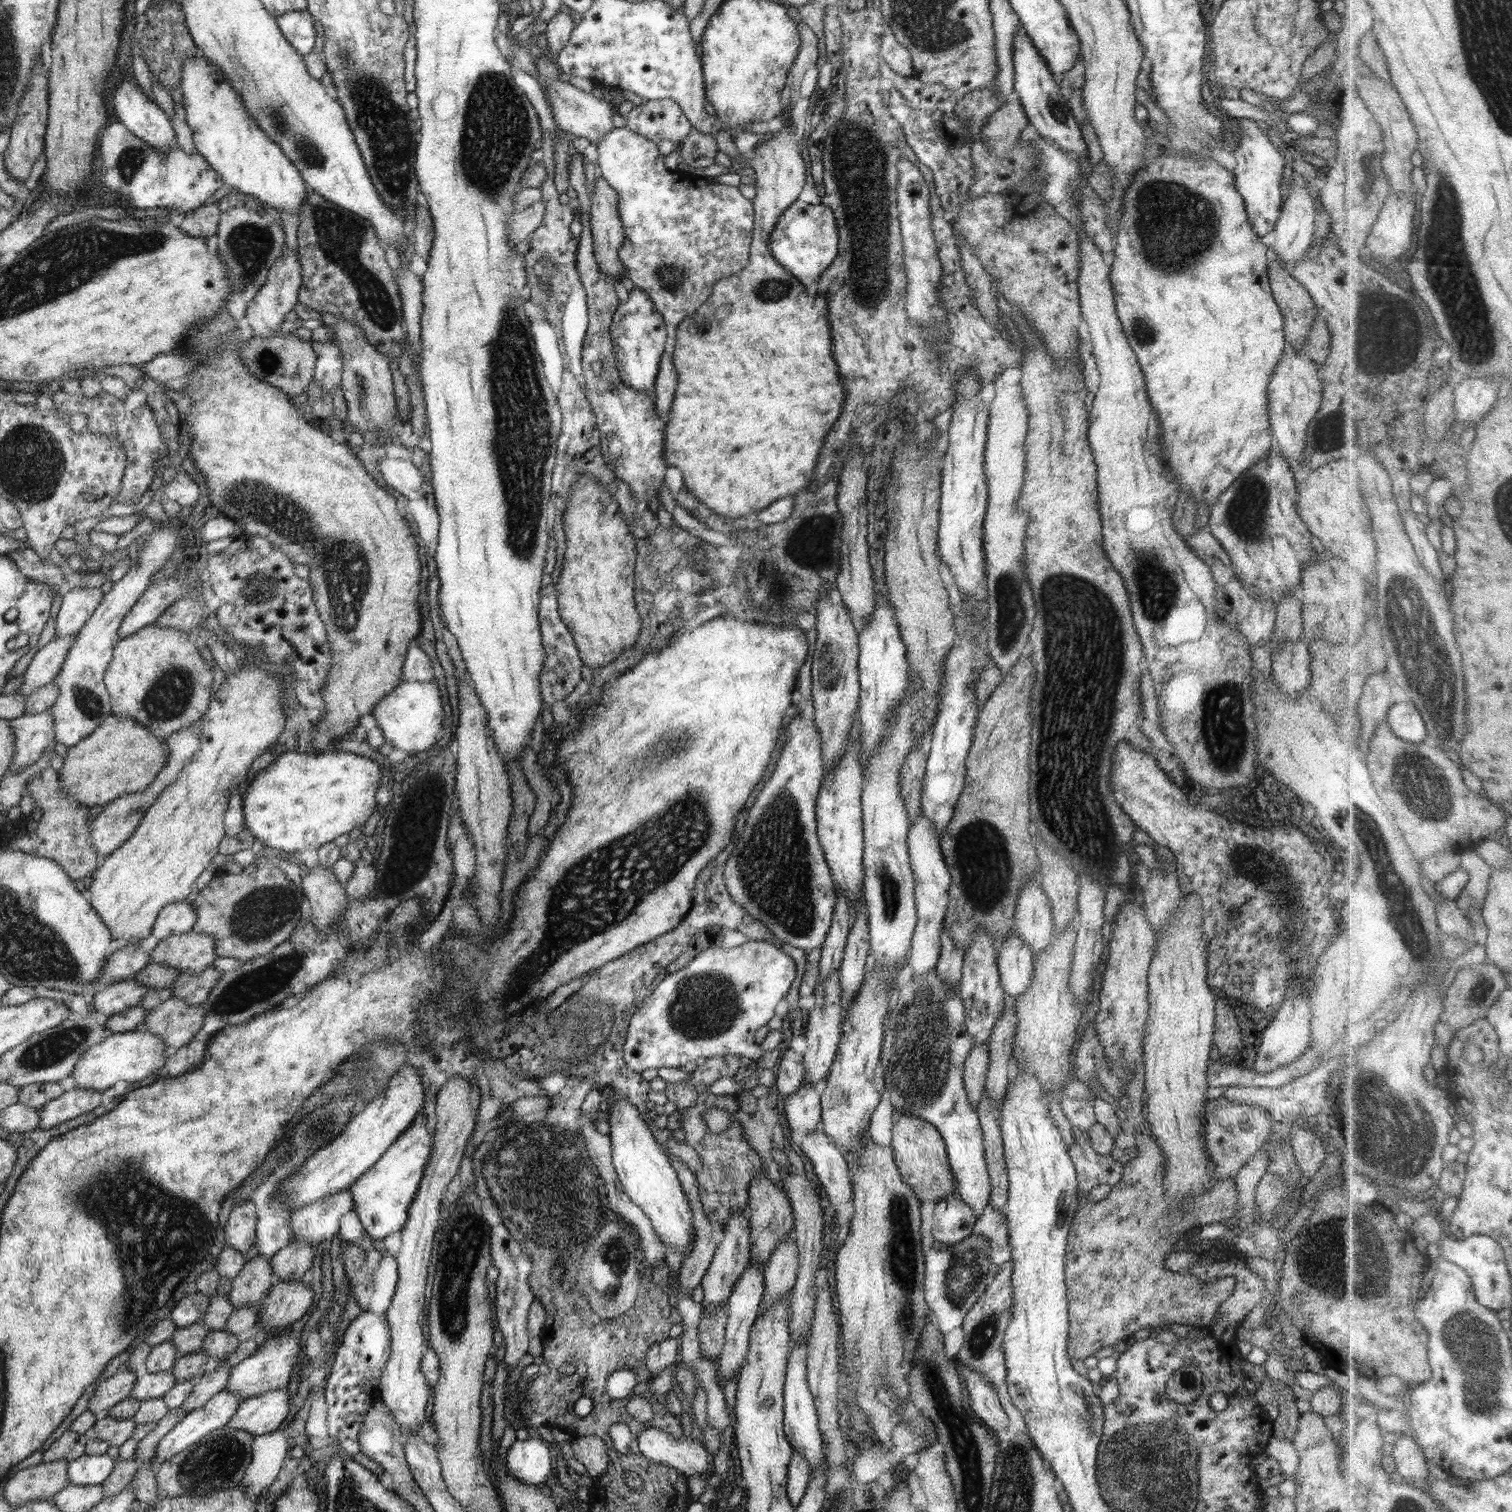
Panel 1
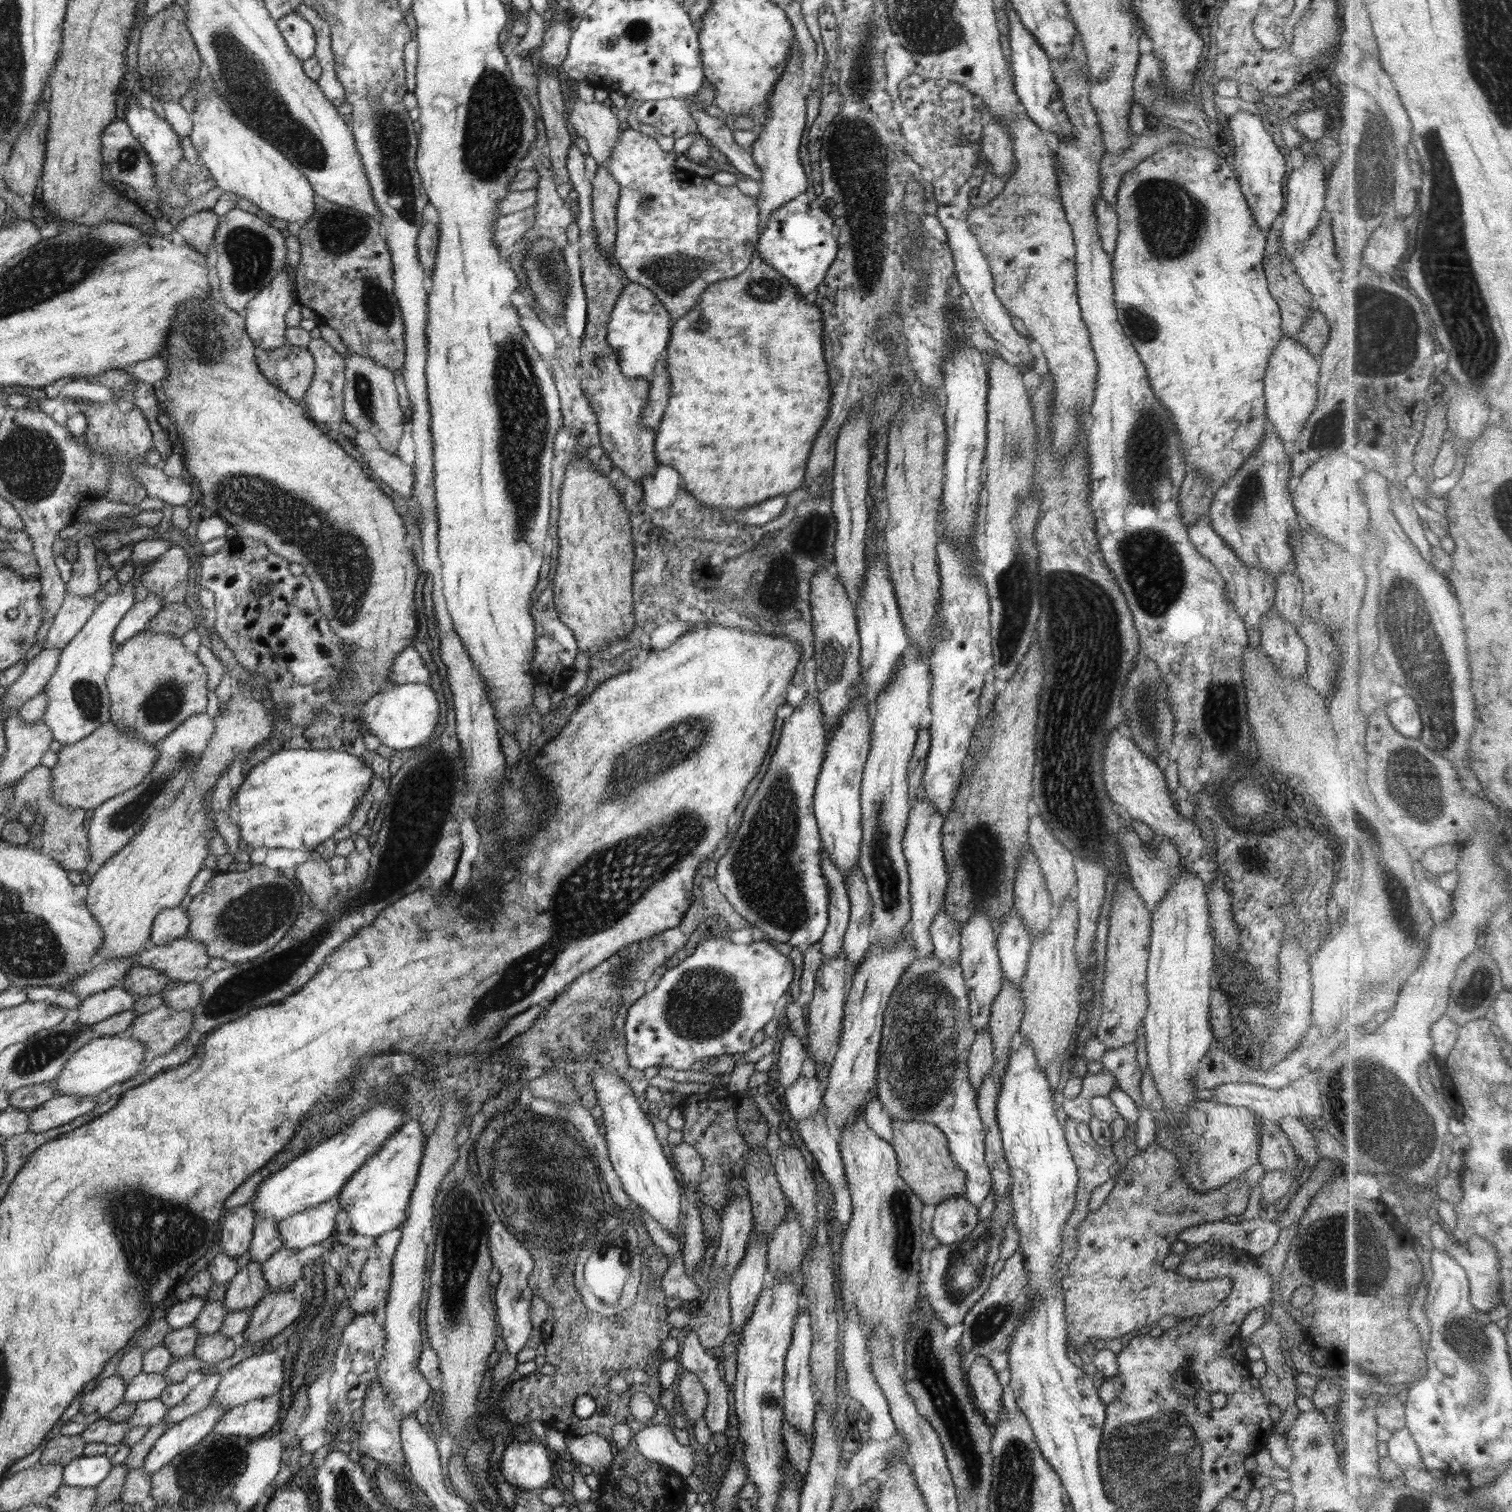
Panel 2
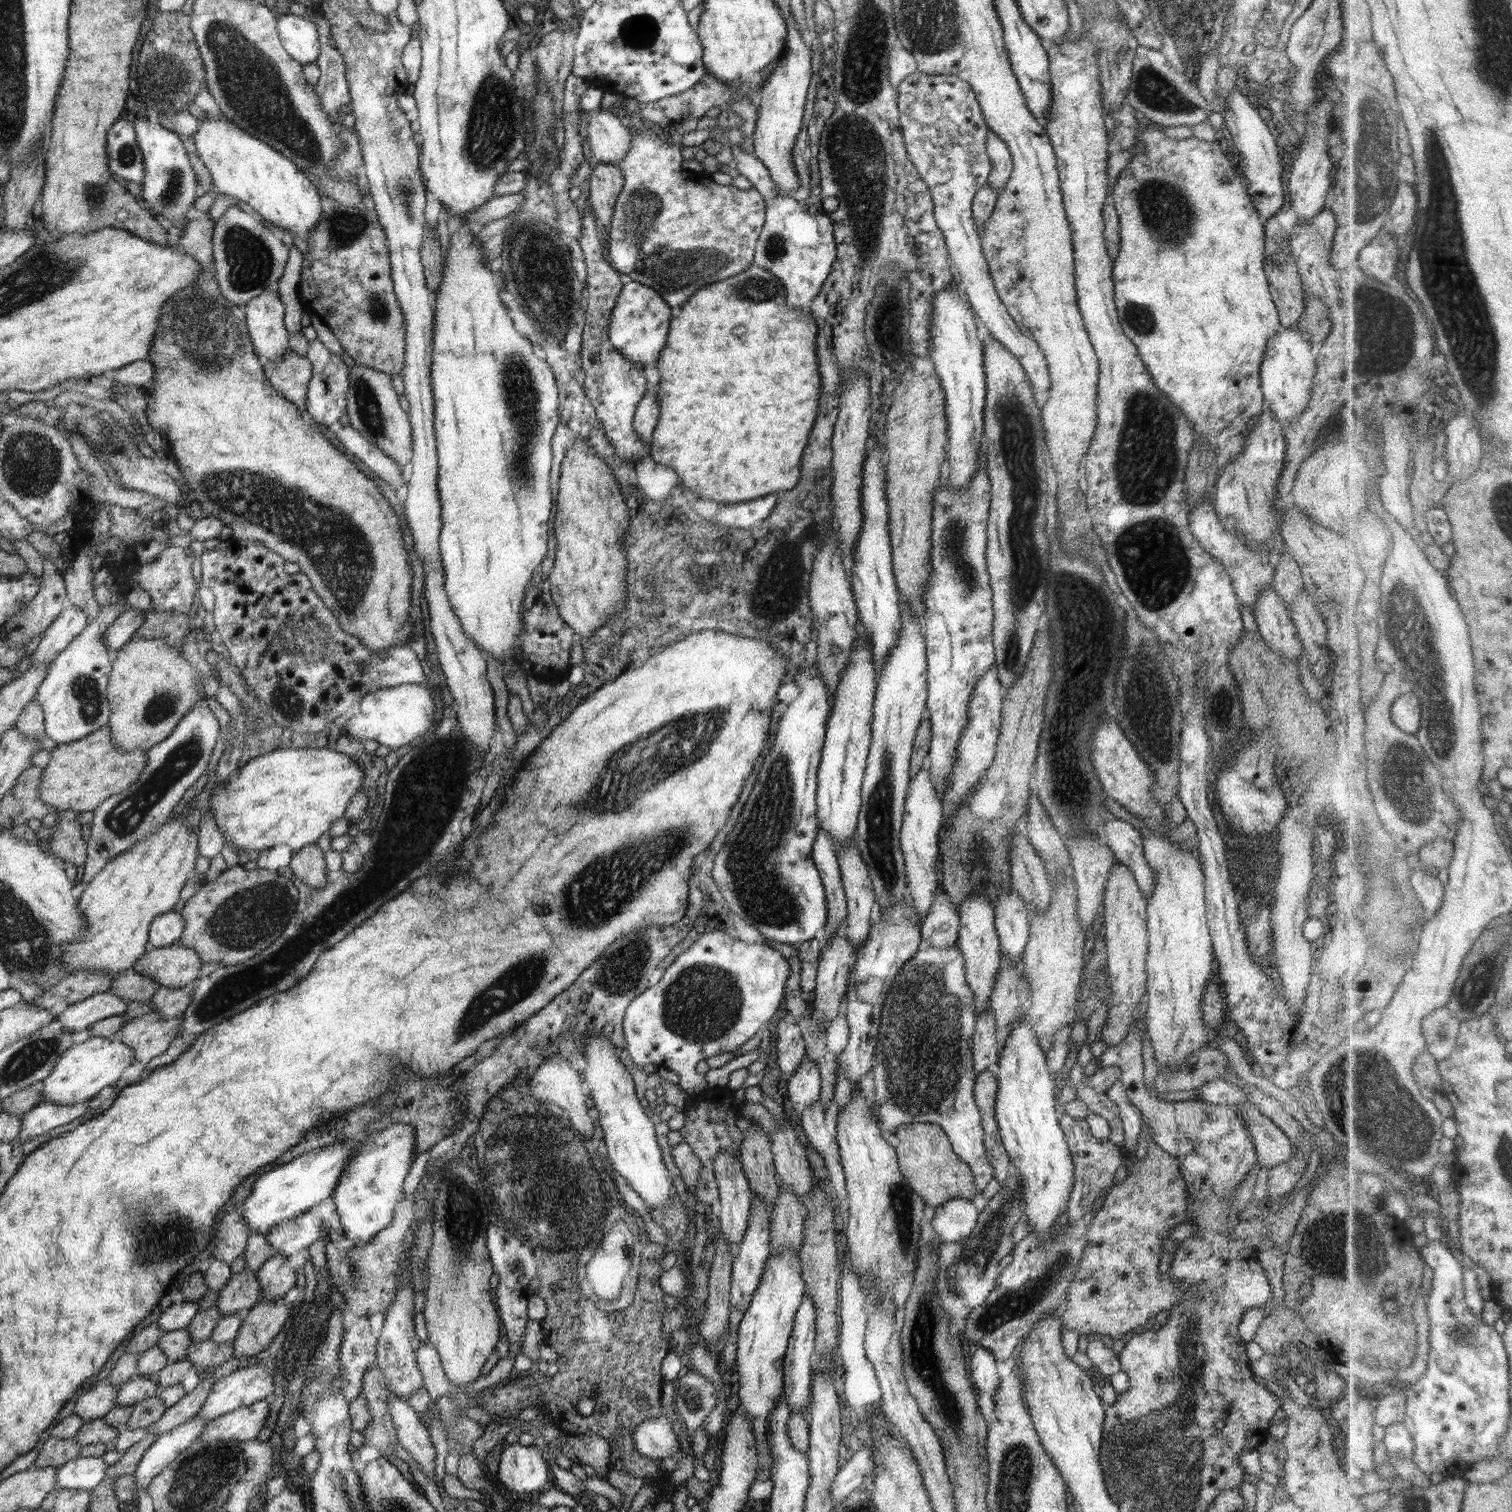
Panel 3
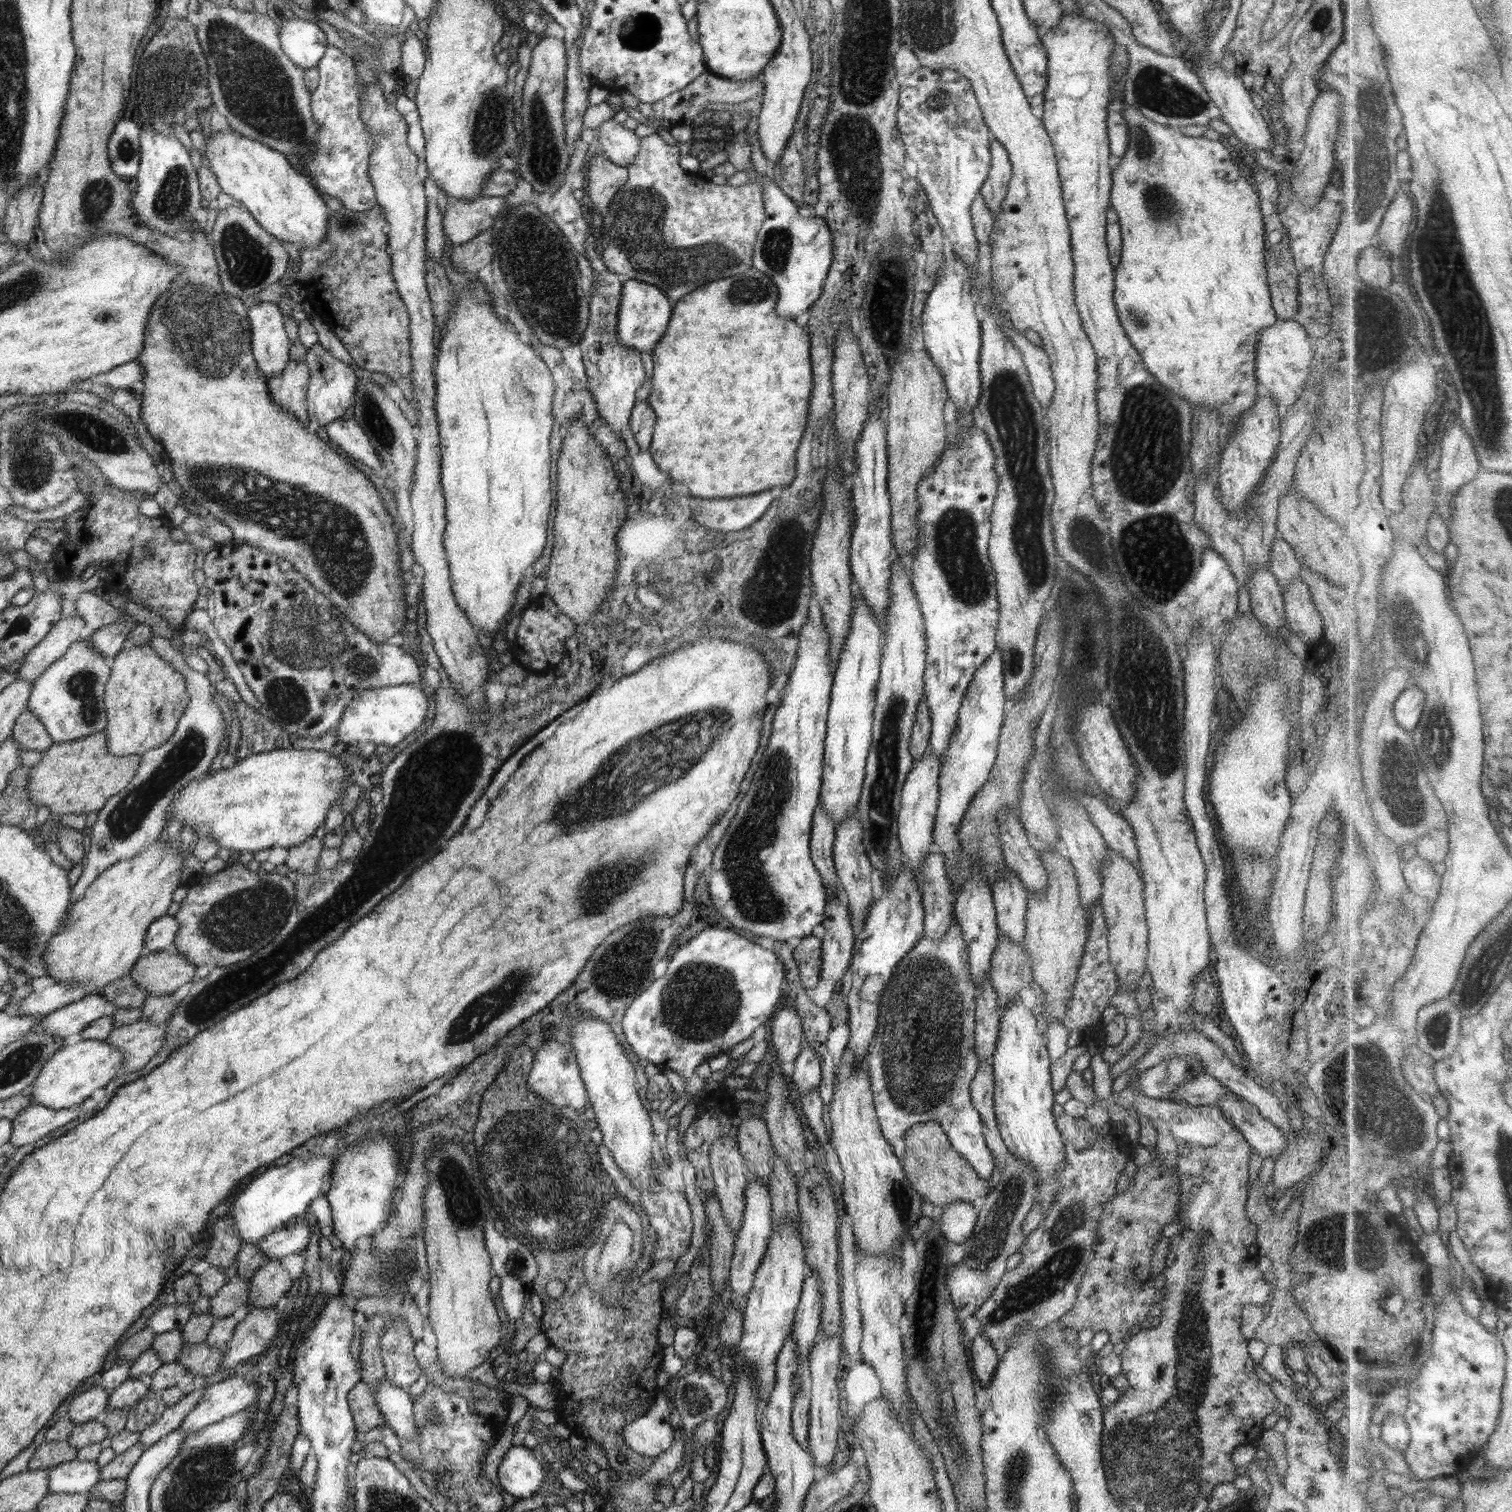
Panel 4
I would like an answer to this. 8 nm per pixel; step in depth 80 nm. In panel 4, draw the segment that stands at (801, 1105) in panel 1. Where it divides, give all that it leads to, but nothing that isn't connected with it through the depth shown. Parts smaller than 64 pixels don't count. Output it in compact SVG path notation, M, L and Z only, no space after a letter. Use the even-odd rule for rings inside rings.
M804 1043L798 1058L794 1061L794 1074L790 1080L796 1100L821 1083L821 1064L816 1052L807 1043Z

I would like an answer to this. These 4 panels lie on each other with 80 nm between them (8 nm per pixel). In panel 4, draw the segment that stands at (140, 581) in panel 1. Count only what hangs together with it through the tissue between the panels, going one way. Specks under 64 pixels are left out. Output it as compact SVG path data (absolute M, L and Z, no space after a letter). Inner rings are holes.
M89 637L80 639L32 682L27 710L38 716L54 743L77 741L105 730L108 724L105 686L111 677L112 668L113 657L106 657L94 650Z

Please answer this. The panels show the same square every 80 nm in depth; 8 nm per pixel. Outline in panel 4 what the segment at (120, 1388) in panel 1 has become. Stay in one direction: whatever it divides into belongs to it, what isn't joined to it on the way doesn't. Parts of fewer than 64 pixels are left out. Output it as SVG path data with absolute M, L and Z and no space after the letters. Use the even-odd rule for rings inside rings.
M102 1387L90 1388L90 1390L76 1395L68 1408L68 1419L80 1425L89 1421L96 1421L108 1408L110 1391Z

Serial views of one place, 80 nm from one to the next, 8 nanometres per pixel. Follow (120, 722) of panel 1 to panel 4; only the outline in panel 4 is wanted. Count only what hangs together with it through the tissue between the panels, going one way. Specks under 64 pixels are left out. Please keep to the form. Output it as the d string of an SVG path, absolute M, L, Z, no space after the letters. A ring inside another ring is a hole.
M104 730L89 737L61 743L52 743L43 753L42 759L32 767L29 774L28 794L36 804L47 806L51 814L84 814L99 811L106 801L118 796L126 785L136 777L141 755L118 756L108 750L107 734Z

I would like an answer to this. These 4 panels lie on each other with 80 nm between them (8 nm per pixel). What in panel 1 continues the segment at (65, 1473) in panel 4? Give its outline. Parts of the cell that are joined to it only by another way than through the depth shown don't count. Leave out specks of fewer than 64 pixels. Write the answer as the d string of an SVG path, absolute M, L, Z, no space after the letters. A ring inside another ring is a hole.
M86 1454L69 1463L69 1484L76 1486L101 1485L112 1474L114 1466L116 1466L116 1461L108 1455Z

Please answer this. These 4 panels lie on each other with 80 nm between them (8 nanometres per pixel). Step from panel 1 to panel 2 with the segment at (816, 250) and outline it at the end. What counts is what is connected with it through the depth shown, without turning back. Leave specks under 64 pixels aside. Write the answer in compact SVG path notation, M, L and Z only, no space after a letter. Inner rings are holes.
M794 199L770 214L766 230L759 236L756 249L759 257L794 286L798 286L797 293L805 298L822 284L838 254L840 248L836 233L834 219L827 208Z

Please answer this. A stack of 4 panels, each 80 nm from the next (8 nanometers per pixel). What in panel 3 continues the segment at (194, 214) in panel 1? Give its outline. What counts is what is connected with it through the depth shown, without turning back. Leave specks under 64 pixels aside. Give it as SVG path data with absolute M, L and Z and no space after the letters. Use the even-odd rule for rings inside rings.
M209 217L193 219L188 221L176 249L182 254L191 256L197 260L201 266L201 271L197 279L178 294L166 306L162 306L162 322L158 324L158 334L154 334L154 344L152 344L148 359L153 364L153 386L148 390L149 403L146 407L146 418L154 431L162 432L168 439L172 458L180 469L182 480L186 482L188 491L193 492L194 498L202 507L205 515L213 516L221 520L226 526L231 528L232 538L237 540L256 540L262 546L269 547L276 554L281 555L285 562L296 563L300 567L301 573L308 576L313 589L330 605L330 610L337 616L343 629L351 635L361 638L366 646L369 646L375 653L388 650L394 645L404 645L410 638L412 622L410 622L411 608L411 584L414 575L410 571L410 561L408 552L402 542L402 532L400 532L400 520L394 514L392 506L388 500L378 492L378 486L368 480L364 472L356 468L352 460L348 460L340 450L336 450L320 432L314 432L300 416L300 409L292 402L288 402L273 387L265 372L261 359L257 356L252 343L249 331L249 318L247 317L247 305L237 305L230 302L222 293L216 278L215 260L213 258L213 232L214 223Z

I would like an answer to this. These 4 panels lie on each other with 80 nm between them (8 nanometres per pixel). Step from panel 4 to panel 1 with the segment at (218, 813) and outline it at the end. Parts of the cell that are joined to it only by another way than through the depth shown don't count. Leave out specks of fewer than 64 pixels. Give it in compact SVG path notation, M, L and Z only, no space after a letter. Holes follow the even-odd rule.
M326 750L326 752L286 752L278 756L256 776L249 778L242 794L243 834L253 835L256 841L284 853L317 849L342 834L349 834L368 820L368 812L376 808L376 790L380 786L380 766L362 755Z

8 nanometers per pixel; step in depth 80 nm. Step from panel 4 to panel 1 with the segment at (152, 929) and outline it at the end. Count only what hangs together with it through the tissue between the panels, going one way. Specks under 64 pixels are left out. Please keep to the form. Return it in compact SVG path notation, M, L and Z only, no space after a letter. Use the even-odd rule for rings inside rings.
M173 902L160 912L152 936L159 941L173 935L190 933L196 924L196 912L187 902Z

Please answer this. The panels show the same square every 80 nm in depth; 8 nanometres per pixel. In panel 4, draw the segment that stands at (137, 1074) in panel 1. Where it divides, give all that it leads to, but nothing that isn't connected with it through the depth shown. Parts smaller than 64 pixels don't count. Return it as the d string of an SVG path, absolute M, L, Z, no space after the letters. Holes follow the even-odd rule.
M83 1040L72 1046L58 1050L54 1056L46 1062L40 1072L40 1076L31 1085L31 1099L36 1105L44 1105L48 1108L66 1109L80 1105L96 1088L105 1087L110 1080L122 1075L122 1066L125 1064L125 1056L118 1048L100 1040Z

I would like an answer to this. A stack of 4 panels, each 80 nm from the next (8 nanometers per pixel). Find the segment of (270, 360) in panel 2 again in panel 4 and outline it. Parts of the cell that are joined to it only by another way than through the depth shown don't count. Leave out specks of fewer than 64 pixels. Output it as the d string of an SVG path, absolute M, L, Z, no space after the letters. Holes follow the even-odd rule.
M304 361L290 364L268 380L269 390L277 403L286 411L308 421L306 391L310 378L310 367Z

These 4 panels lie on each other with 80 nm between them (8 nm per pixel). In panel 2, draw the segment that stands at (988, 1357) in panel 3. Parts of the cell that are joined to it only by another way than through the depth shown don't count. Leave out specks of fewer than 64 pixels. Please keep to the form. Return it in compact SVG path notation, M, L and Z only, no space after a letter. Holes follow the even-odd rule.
M986 1357L973 1358L969 1368L965 1370L967 1385L974 1394L974 1406L985 1417L985 1411L997 1412L997 1418L1004 1410L1001 1398L1003 1389L997 1372L989 1365Z

